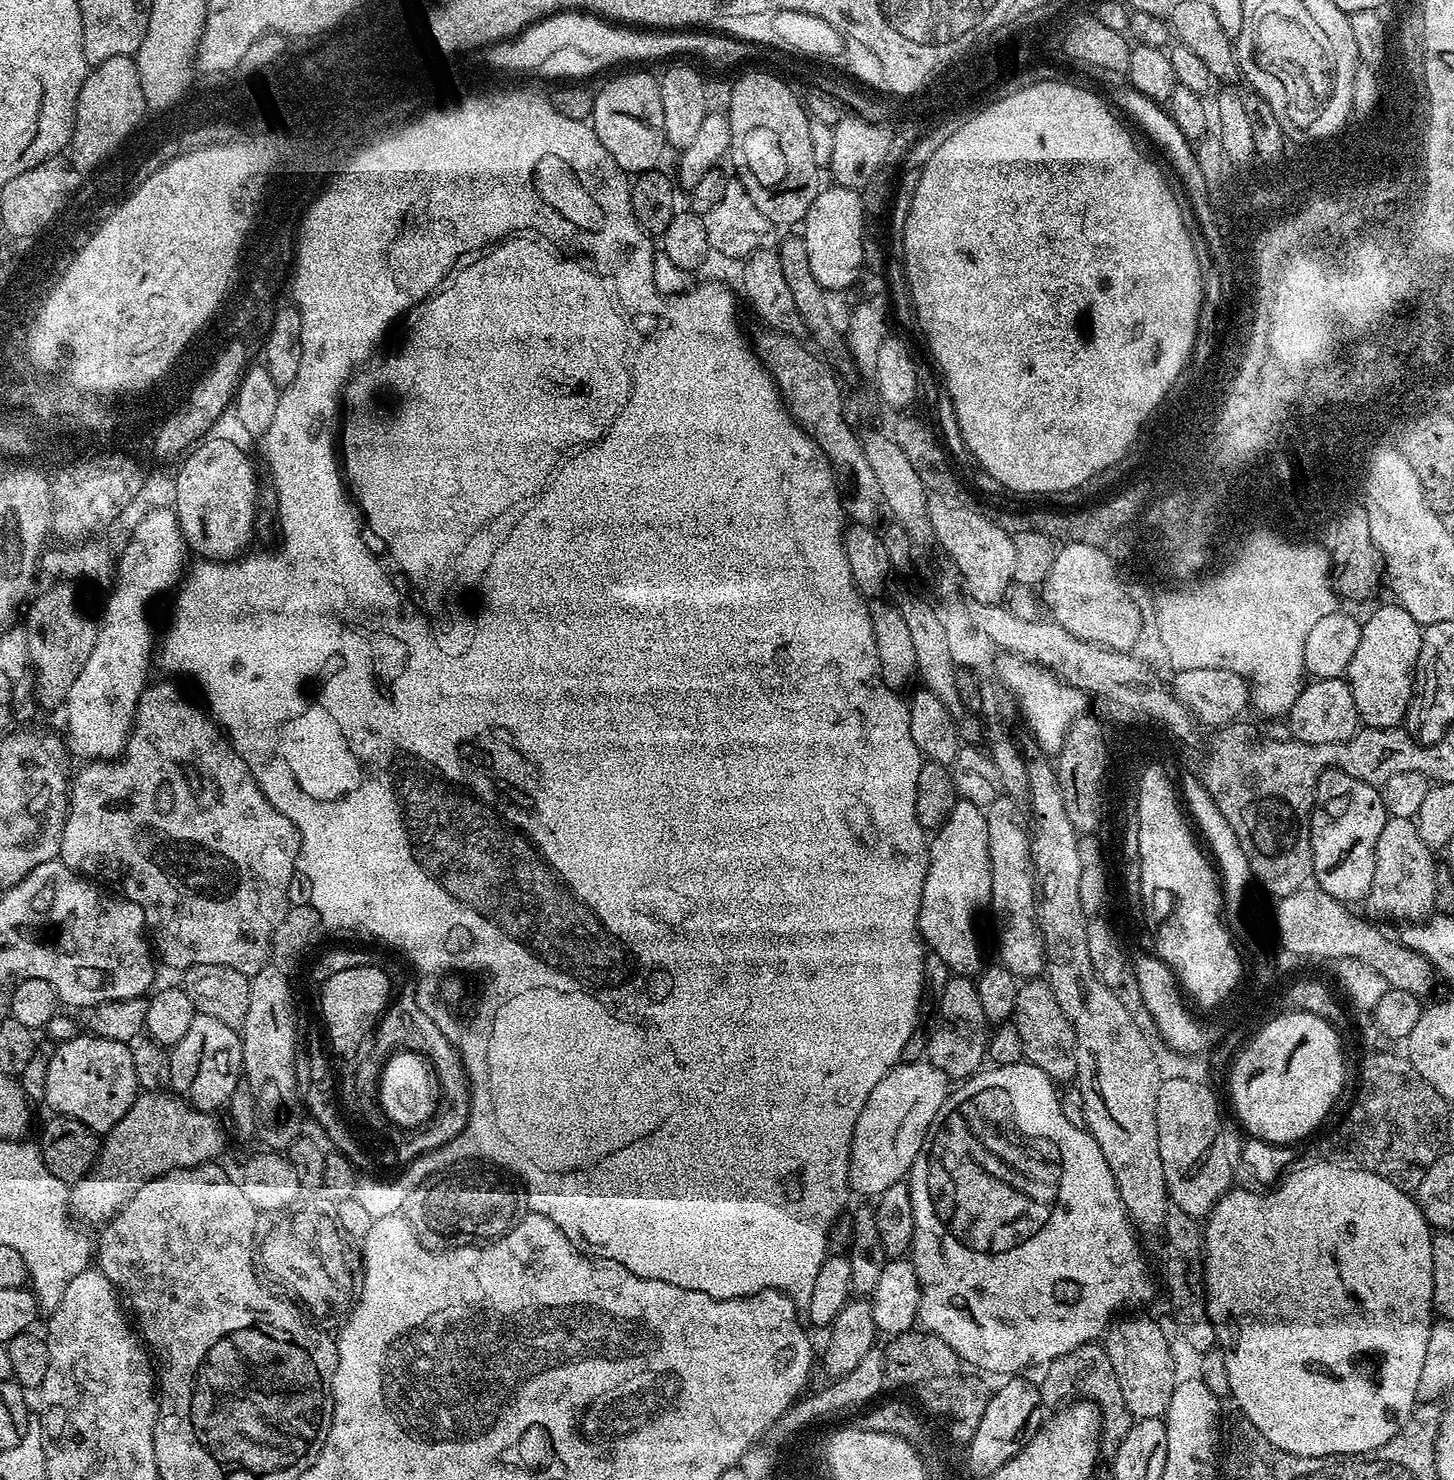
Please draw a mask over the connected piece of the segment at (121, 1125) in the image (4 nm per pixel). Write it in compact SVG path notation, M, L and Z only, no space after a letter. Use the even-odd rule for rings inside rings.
M163 1091L150 1092L147 1094L137 1095L136 1100L130 1106L130 1110L126 1110L126 1114L120 1119L115 1126L103 1137L100 1145L100 1155L96 1157L94 1167L83 1176L80 1180L75 1181L70 1188L70 1212L77 1221L85 1220L88 1224L96 1224L95 1226L103 1226L116 1215L120 1209L126 1206L126 1202L147 1180L153 1180L156 1176L165 1176L167 1172L173 1172L176 1168L196 1168L200 1164L206 1164L217 1159L216 1155L224 1148L224 1128L211 1116L208 1112L199 1112L196 1108L191 1108L191 1103L185 1102L183 1099L177 1098L172 1094L165 1094Z

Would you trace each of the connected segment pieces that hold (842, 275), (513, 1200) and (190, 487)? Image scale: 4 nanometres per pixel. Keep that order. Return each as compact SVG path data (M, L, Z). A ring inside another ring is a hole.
M843 186L825 187L814 198L806 218L802 222L802 235L806 242L806 254L810 257L810 270L818 278L820 287L848 288L862 275L863 238L866 217L860 193L855 188Z
M457 1160L455 1164L428 1176L410 1194L404 1204L402 1215L410 1222L418 1242L424 1248L447 1250L479 1246L499 1240L526 1214L526 1193L523 1183L511 1171L486 1160Z
M208 438L179 461L174 506L178 510L178 521L183 521L182 534L187 547L191 551L193 548L197 557L221 562L235 560L251 542L252 531L256 528L256 468L248 461L248 457L247 451L239 449L231 442Z

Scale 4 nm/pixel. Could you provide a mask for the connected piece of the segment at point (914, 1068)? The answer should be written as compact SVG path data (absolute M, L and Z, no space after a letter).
M927 1059L901 1062L870 1090L862 1114L854 1126L848 1163L848 1183L860 1196L879 1198L890 1186L911 1173L912 1163L924 1145L926 1134L950 1091L950 1078Z

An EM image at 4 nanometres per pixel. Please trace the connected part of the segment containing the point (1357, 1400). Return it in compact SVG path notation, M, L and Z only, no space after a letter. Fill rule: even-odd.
M1315 1162L1305 1168L1297 1167L1289 1171L1271 1190L1251 1192L1248 1188L1233 1187L1221 1196L1218 1203L1212 1207L1206 1217L1206 1223L1202 1228L1204 1242L1204 1299L1208 1302L1208 1317L1216 1331L1216 1343L1219 1351L1224 1354L1226 1362L1226 1378L1230 1378L1230 1396L1236 1399L1236 1404L1241 1408L1243 1419L1249 1420L1253 1426L1263 1434L1278 1450L1298 1454L1299 1456L1345 1456L1355 1452L1369 1452L1379 1448L1394 1434L1398 1434L1401 1426L1412 1416L1412 1410L1418 1403L1418 1378L1422 1378L1422 1361L1426 1359L1426 1342L1430 1342L1430 1330L1434 1323L1434 1305L1432 1302L1432 1238L1433 1229L1424 1216L1424 1211L1411 1195L1408 1196L1401 1185L1382 1178L1373 1172L1364 1172L1360 1168L1341 1168L1338 1164L1325 1164Z

